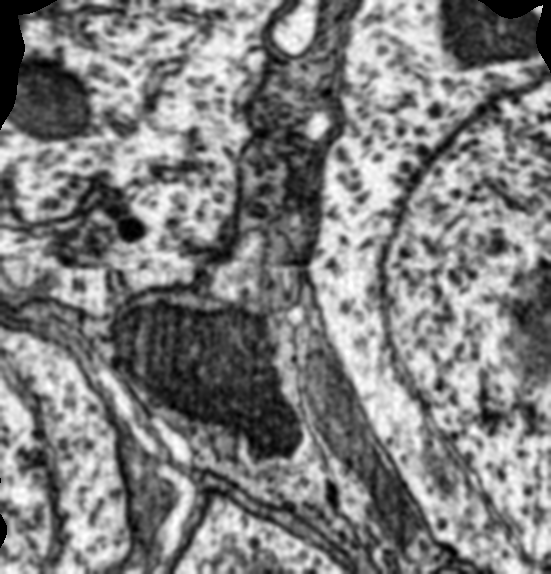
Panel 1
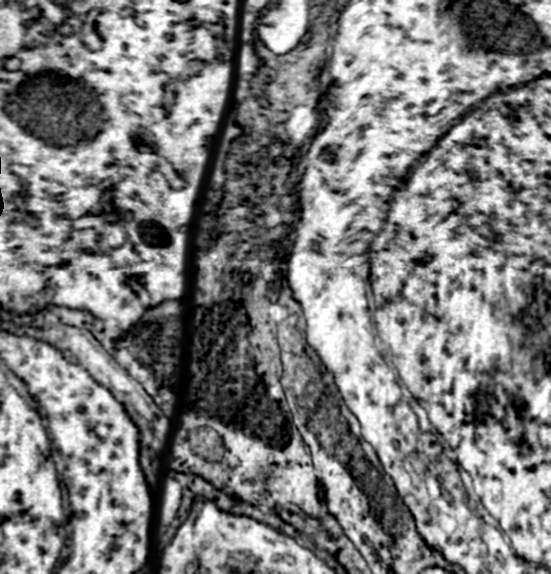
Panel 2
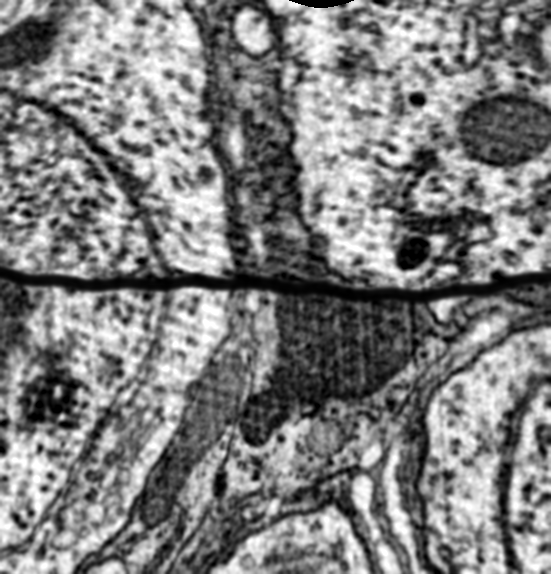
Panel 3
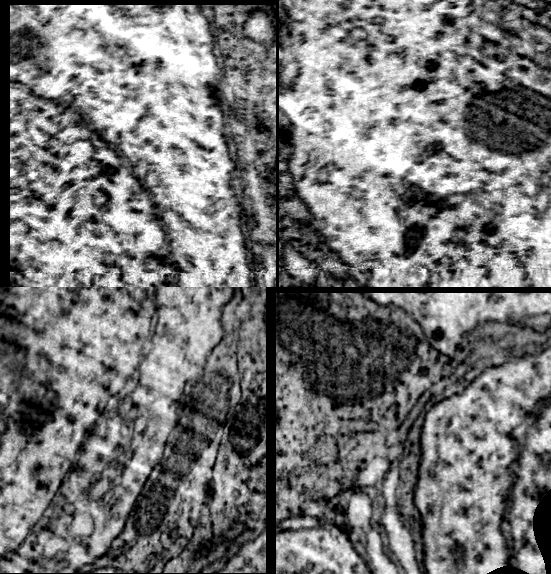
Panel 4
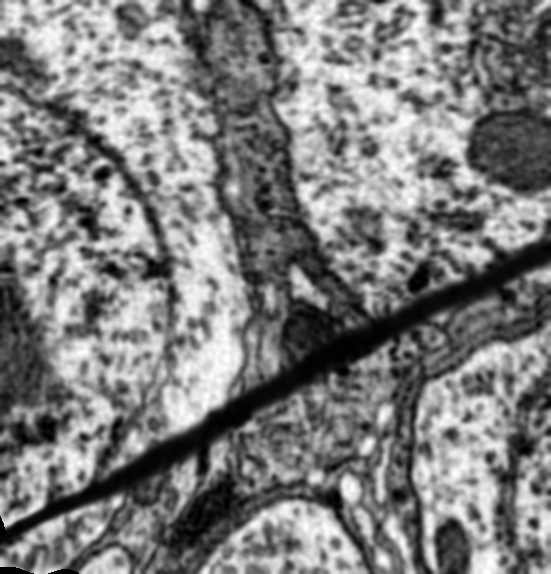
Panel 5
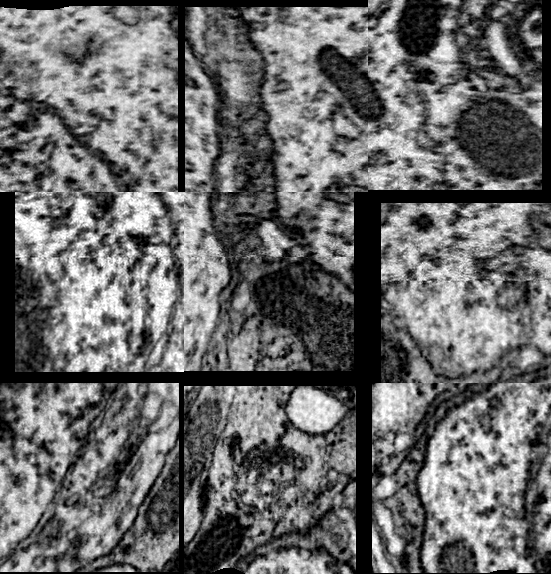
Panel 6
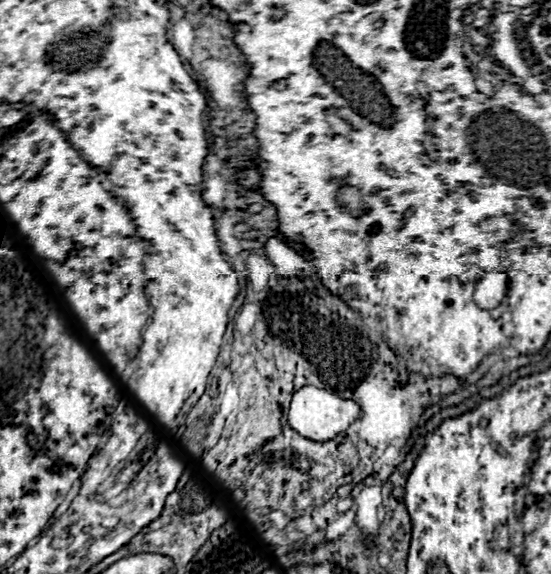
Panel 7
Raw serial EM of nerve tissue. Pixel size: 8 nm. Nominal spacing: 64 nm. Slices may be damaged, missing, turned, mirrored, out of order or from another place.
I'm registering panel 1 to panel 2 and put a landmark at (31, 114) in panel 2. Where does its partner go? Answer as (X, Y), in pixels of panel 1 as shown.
(20, 112)

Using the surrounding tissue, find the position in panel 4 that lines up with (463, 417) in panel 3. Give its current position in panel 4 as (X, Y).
(462, 433)

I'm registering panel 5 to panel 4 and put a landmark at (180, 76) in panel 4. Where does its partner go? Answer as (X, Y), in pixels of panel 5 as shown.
(175, 81)

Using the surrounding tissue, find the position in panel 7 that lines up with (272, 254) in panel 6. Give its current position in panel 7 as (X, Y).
(279, 271)

